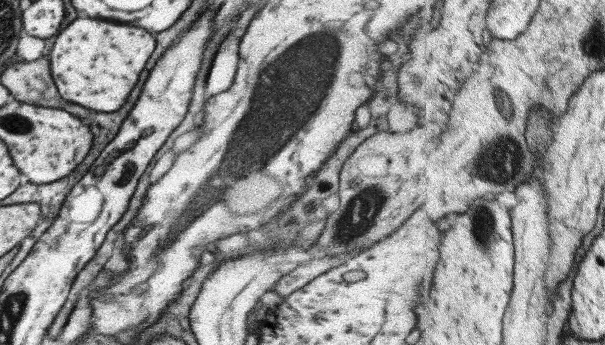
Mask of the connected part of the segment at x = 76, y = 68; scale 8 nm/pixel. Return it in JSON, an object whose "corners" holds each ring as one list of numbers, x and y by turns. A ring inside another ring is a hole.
{"corners":[[90,17,76,19,56,35,50,49,50,71,60,95,66,97,66,101,94,111,112,113,126,103,154,47,154,37,140,27]]}

